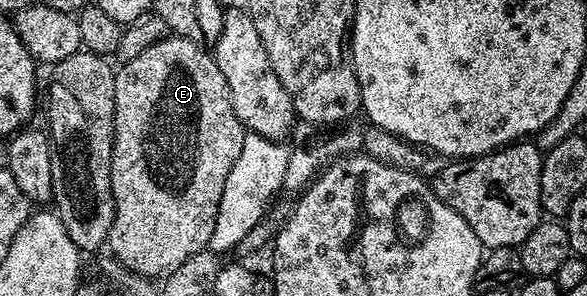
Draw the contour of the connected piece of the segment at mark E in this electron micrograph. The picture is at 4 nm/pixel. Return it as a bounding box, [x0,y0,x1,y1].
[109,34,245,278]

